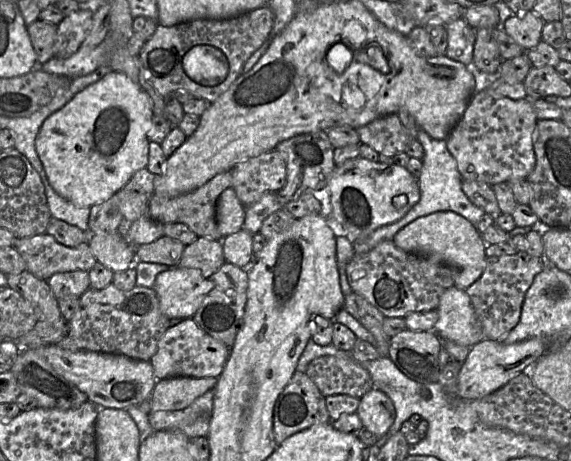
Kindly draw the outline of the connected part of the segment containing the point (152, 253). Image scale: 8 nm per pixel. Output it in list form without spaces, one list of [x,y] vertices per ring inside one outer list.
[[[163,235],[151,243],[135,246],[135,248],[136,261],[174,267],[178,266],[185,245],[176,239]]]

